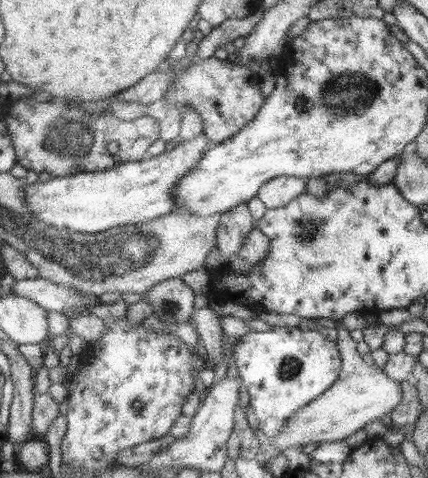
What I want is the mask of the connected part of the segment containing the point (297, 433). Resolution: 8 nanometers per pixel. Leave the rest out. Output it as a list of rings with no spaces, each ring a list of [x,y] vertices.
[[[340,321],[336,322],[335,330],[337,333],[336,346],[339,348],[341,366],[339,376],[331,389],[321,394],[315,401],[309,401],[299,413],[295,413],[285,424],[284,429],[280,435],[276,437],[265,437],[266,442],[279,448],[282,453],[290,446],[301,446],[302,444],[313,444],[313,442],[326,443],[343,440],[350,434],[355,433],[357,430],[363,428],[369,421],[376,418],[381,418],[399,404],[401,401],[401,387],[399,383],[387,374],[378,372],[374,365],[367,365],[362,359],[361,355],[355,349],[356,342],[350,337],[350,332],[340,325]]]

